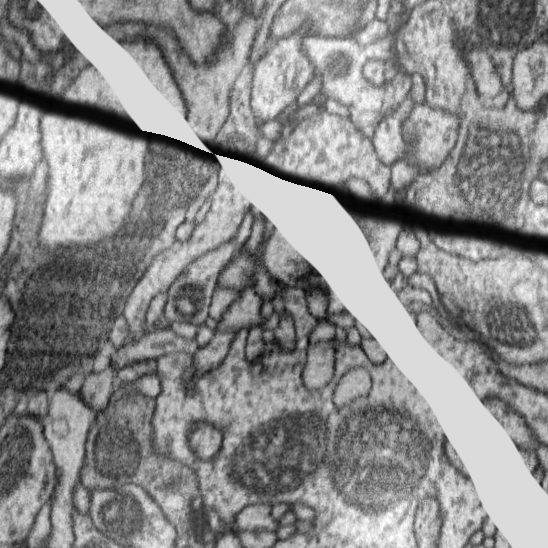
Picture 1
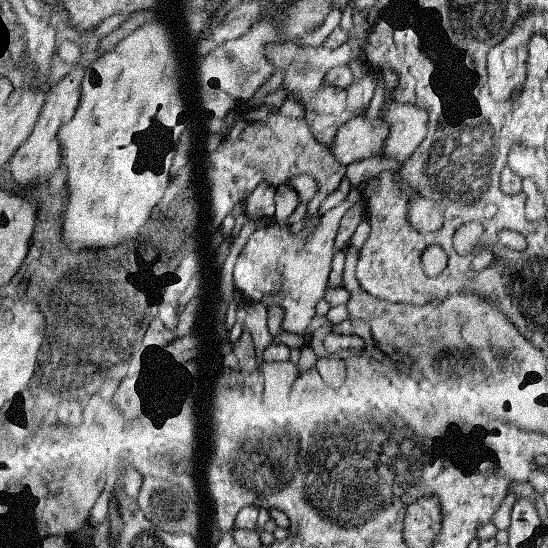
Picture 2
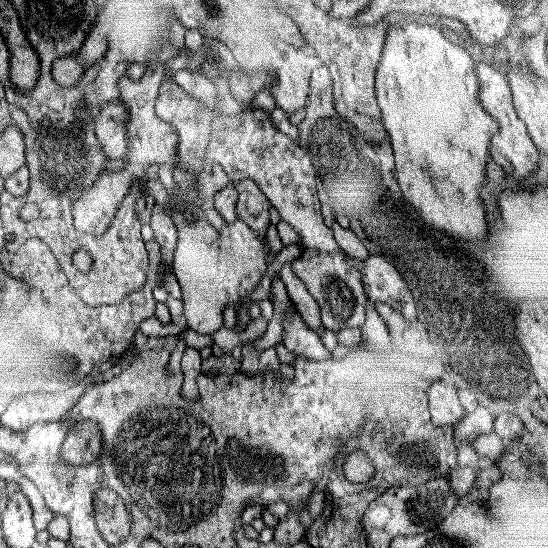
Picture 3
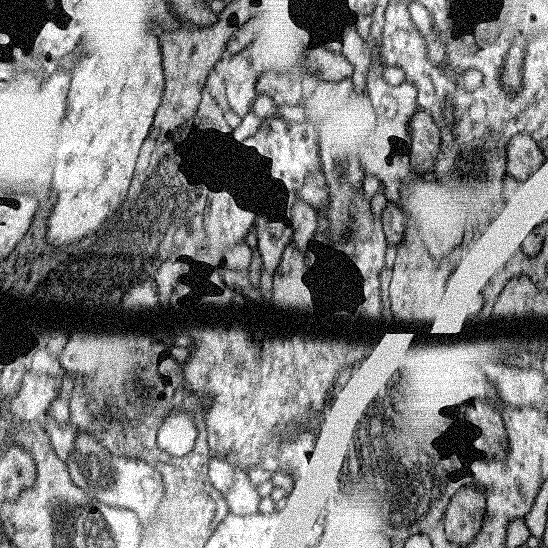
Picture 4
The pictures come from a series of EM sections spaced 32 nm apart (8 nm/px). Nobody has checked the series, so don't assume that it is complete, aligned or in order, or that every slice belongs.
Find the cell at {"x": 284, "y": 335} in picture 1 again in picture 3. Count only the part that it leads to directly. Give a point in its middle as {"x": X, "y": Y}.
{"x": 249, "y": 356}

